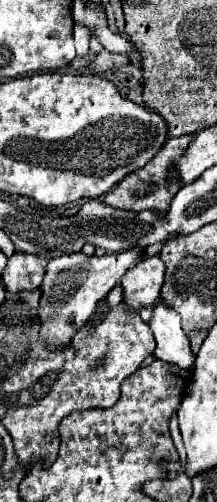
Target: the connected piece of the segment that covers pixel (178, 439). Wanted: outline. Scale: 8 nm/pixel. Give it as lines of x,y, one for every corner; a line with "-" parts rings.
176,409
175,414
170,419
169,431
172,437
173,443
177,449
179,455
179,462
182,466
186,465
186,451
182,441
182,437
178,428
178,418
177,418
178,409

